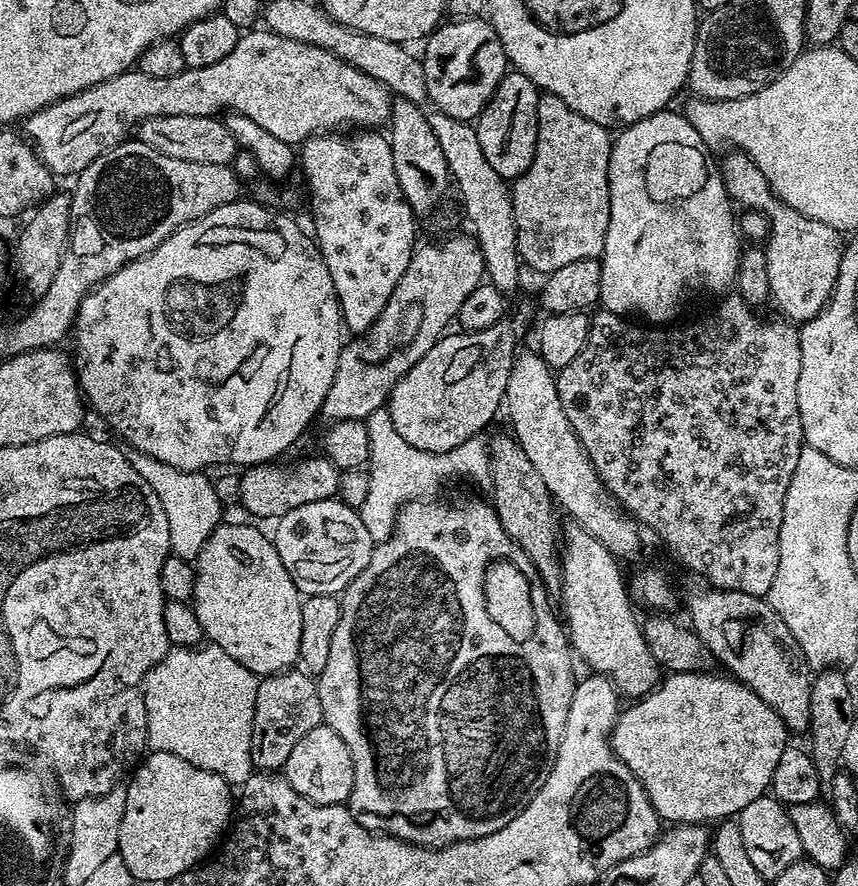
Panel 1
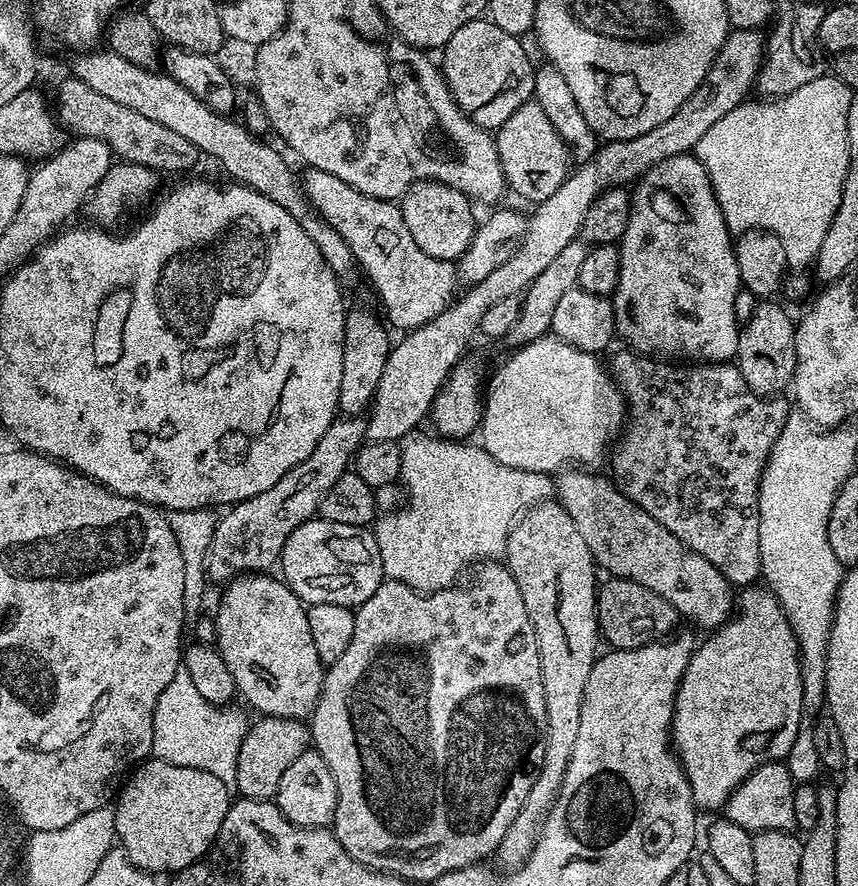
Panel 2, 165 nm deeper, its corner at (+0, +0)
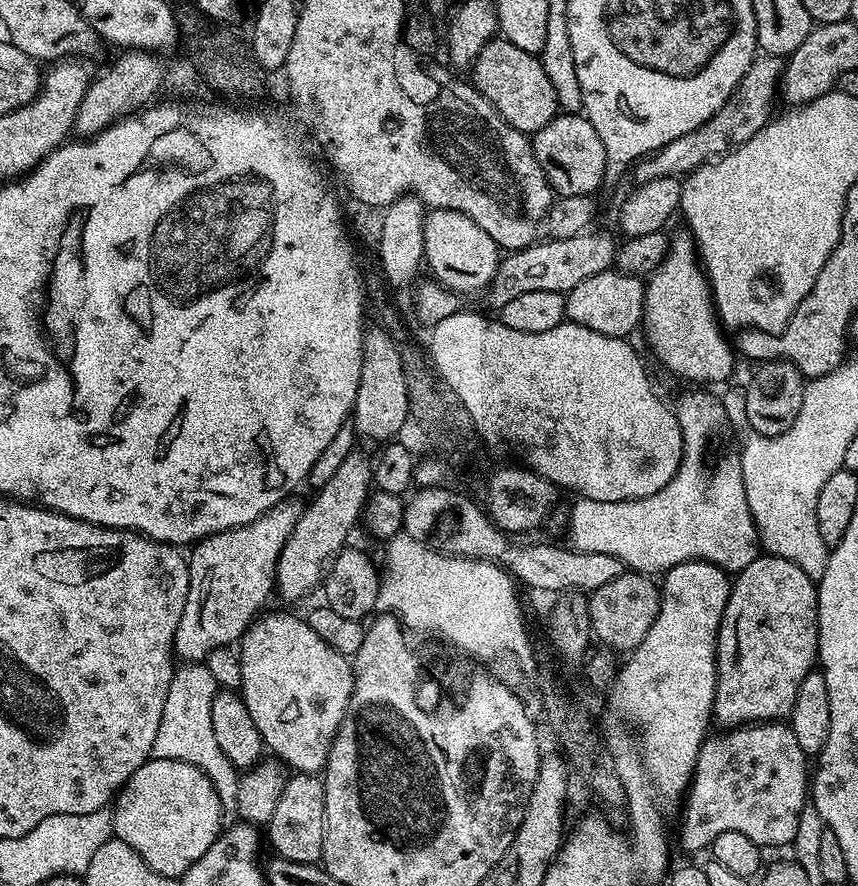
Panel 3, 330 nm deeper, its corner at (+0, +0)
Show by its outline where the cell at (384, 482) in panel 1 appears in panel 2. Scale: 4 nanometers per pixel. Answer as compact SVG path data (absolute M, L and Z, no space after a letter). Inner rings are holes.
M409 434L400 444L400 480L406 489L406 503L395 512L381 515L375 521L374 531L385 577L426 593L453 587L463 568L471 569L477 562L503 557L512 525L525 510L553 499L556 486L549 473L502 466L479 443L457 442L436 434L420 435Z

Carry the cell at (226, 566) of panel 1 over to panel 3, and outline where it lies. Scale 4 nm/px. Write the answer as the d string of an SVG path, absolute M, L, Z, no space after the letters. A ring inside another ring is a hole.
M272 612L252 621L238 641L238 655L242 668L239 693L262 734L264 747L275 759L284 761L296 774L316 774L328 761L328 751L336 736L338 726L346 714L350 694L354 686L352 660L330 650L314 630L310 630L307 619L291 616L288 612Z

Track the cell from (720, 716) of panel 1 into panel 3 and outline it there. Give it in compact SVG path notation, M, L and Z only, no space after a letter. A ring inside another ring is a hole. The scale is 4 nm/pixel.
M761 554L746 570L735 573L732 580L732 593L726 602L726 610L722 614L720 629L716 635L716 693L714 694L714 706L712 715L715 723L720 726L747 726L753 722L780 722L791 717L794 698L798 698L798 686L802 686L802 678L806 678L808 672L813 671L818 664L820 651L820 627L818 626L818 606L816 605L817 581L811 580L802 570L802 566L794 566L794 562L786 562L786 558L778 558Z

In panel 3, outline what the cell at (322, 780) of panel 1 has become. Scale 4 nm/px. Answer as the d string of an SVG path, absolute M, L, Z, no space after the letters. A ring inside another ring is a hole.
M316 774L289 775L282 790L282 799L274 809L274 818L266 825L266 840L272 843L272 852L283 860L299 864L315 864L322 857L324 845L324 815L326 794L324 782Z

